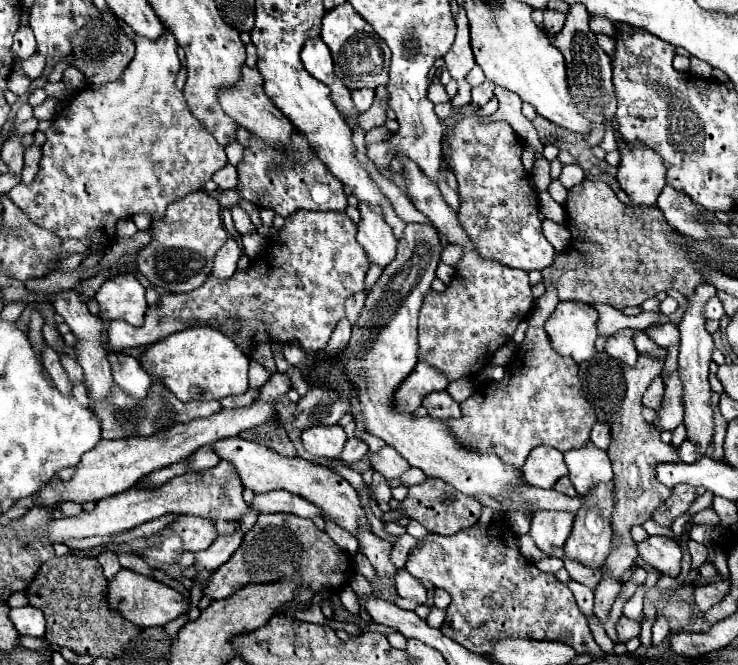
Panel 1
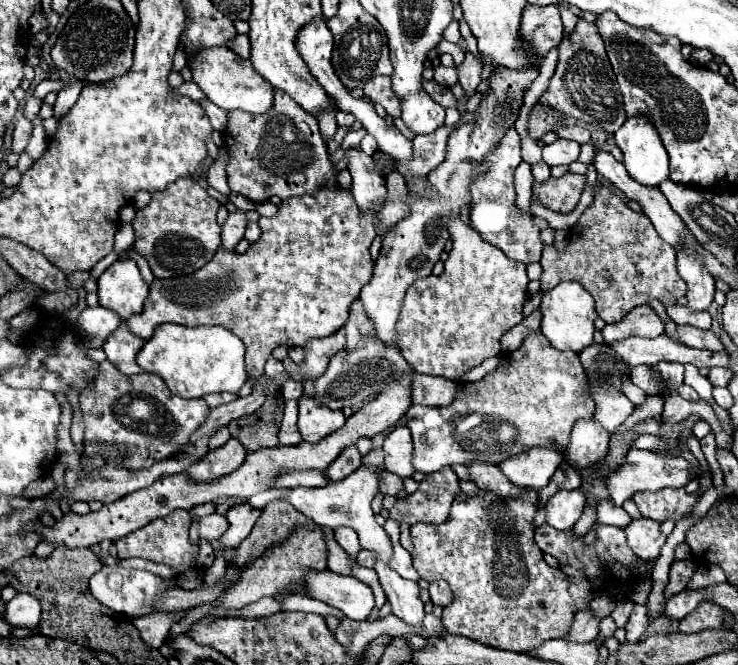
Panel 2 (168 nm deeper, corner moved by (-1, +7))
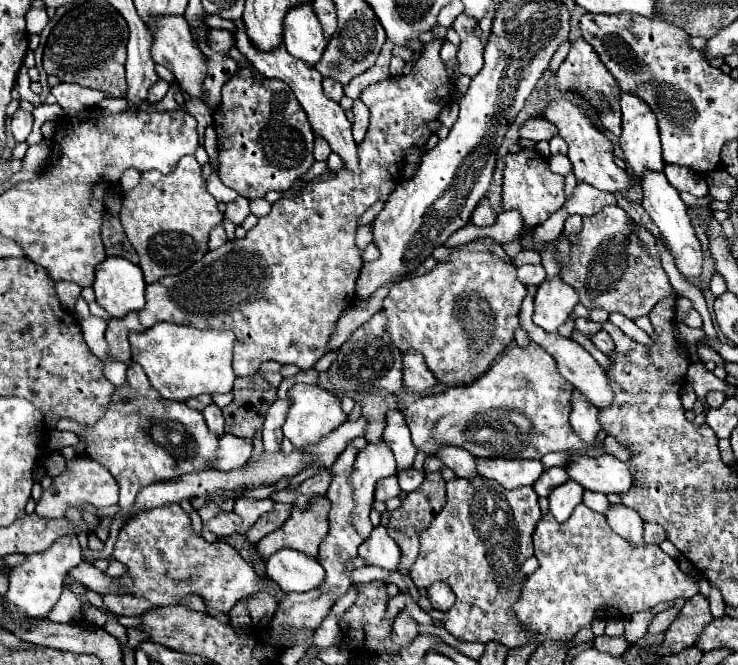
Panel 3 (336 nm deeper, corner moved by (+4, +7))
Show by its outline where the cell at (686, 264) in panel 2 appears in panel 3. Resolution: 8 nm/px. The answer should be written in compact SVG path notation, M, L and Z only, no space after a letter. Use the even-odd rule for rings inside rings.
M648 173L648 177L644 177L644 181L642 181L642 189L644 189L642 207L652 217L652 221L658 225L662 239L666 241L666 247L668 247L670 255L674 257L676 269L686 279L698 279L702 275L702 245L696 237L694 227L690 225L690 217L686 213L684 201L680 199L680 193L668 183L664 173Z

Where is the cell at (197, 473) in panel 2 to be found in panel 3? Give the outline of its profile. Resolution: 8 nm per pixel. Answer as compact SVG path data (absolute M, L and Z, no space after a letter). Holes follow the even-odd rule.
M224 435L220 437L220 445L216 451L216 459L210 463L212 469L218 471L232 471L250 461L252 455L252 443L246 443L246 439Z

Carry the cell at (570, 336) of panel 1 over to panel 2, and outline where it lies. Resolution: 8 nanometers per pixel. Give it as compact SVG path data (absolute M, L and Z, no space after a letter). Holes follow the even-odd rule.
M559 283L549 293L543 293L539 311L541 311L541 333L549 339L549 343L555 349L581 353L585 347L593 343L593 333L595 333L593 323L597 319L597 311L593 307L593 297L583 289L583 285Z

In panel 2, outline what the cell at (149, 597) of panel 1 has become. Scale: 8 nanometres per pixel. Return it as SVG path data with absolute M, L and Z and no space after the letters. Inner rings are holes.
M113 565L113 567L101 567L89 581L89 589L93 593L93 597L107 605L109 609L117 611L117 613L123 613L123 615L129 615L129 617L141 617L141 615L147 615L153 611L153 601L155 601L155 595L165 591L165 585L163 585L163 579L159 575L153 575L149 571L137 571L137 569L123 569L119 565Z

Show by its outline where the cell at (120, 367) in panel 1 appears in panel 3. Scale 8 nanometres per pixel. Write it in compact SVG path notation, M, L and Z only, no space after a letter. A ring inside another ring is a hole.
M128 313L122 319L110 319L106 329L106 341L108 341L108 355L114 361L122 361L130 365L130 345L128 345L128 331L142 331L142 325L138 323L136 313Z

